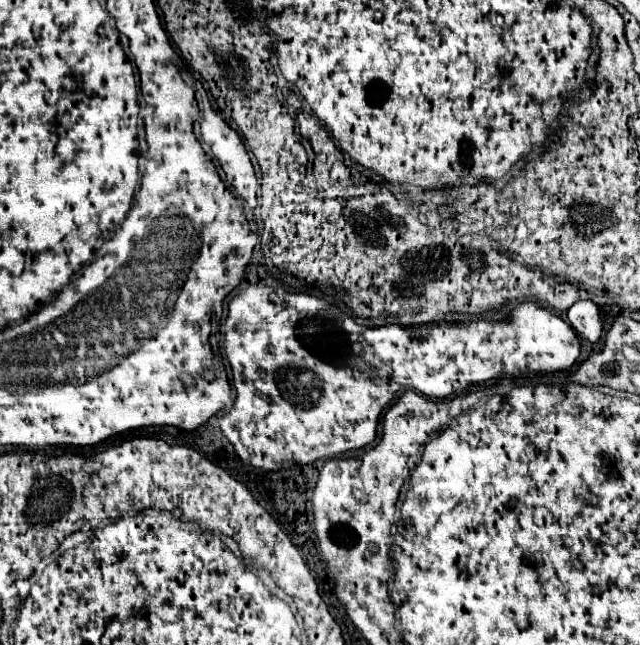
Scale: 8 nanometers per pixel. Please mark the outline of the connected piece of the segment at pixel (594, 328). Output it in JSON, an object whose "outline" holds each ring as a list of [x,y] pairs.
{"outline":[[[577,301],[567,311],[569,323],[575,333],[589,343],[597,343],[603,333],[603,321],[599,317],[599,307],[593,301]]]}

